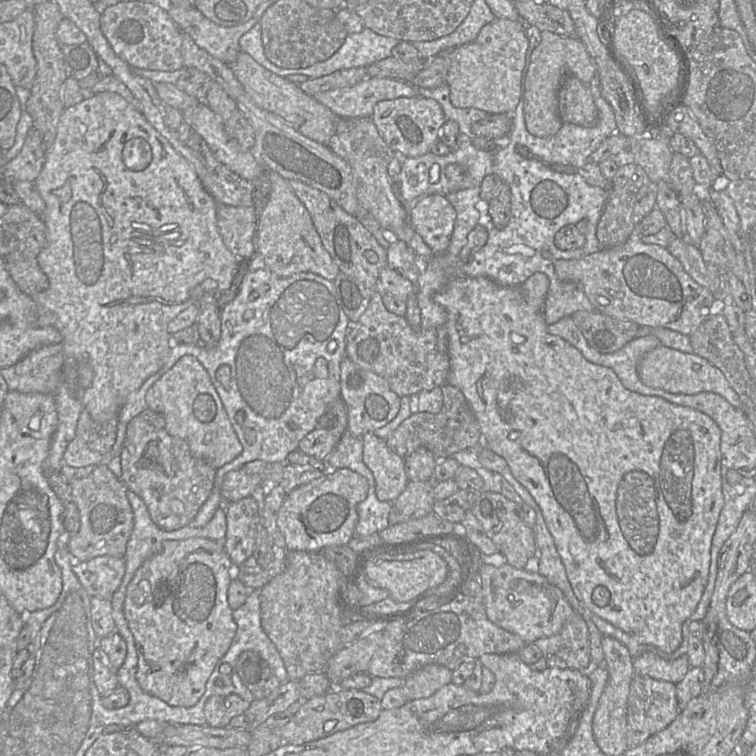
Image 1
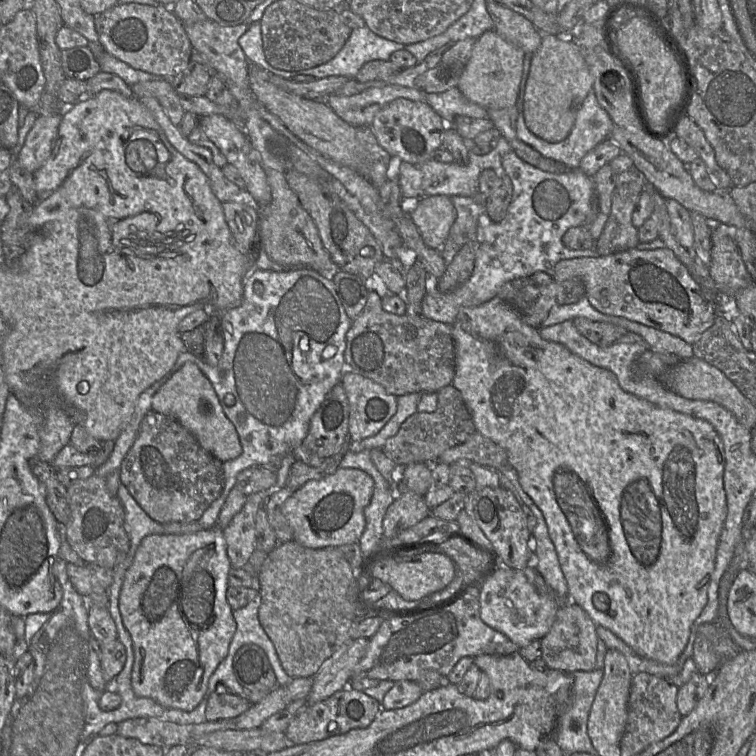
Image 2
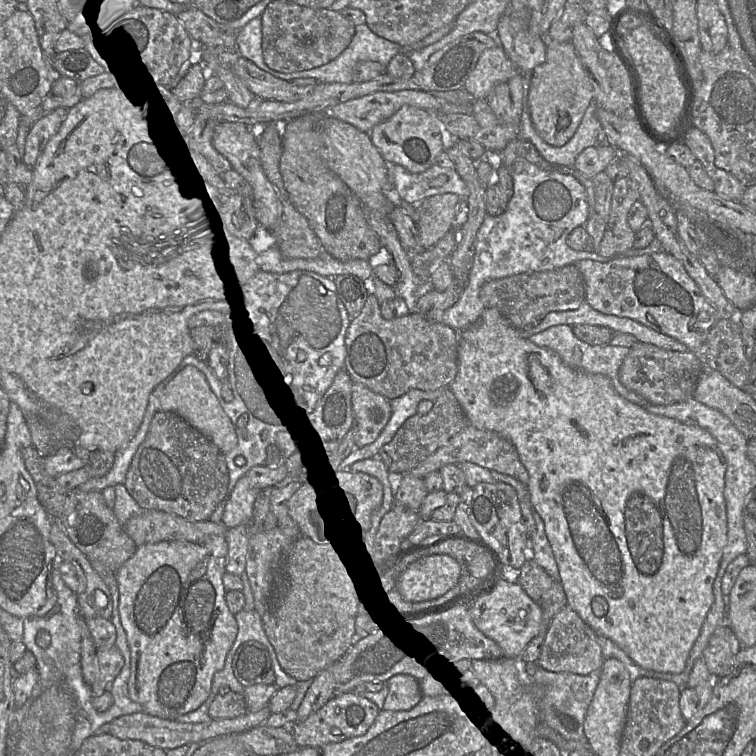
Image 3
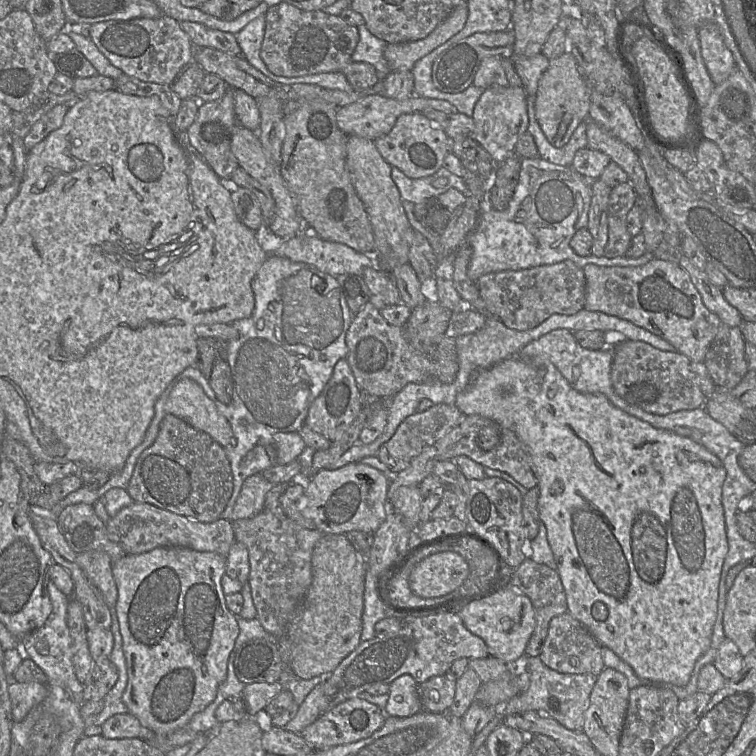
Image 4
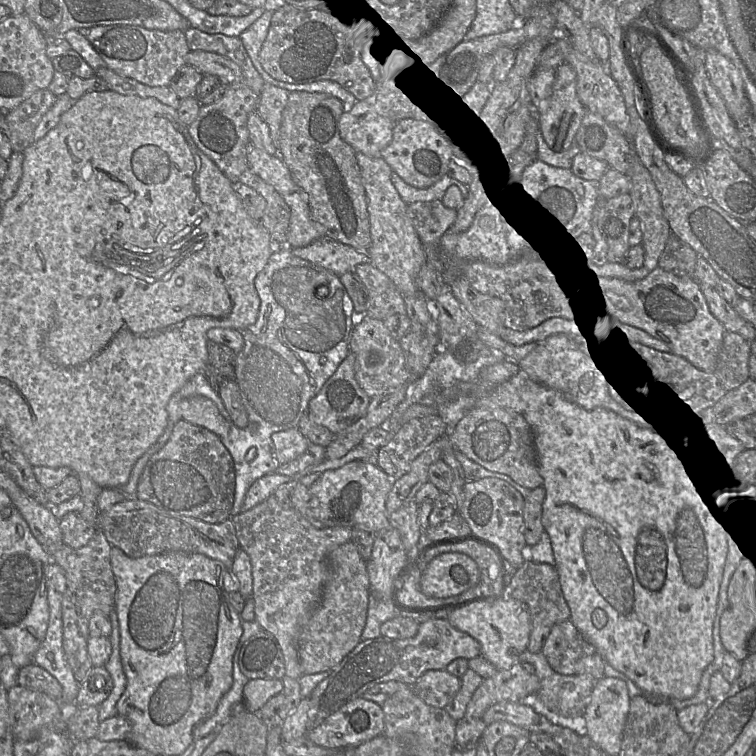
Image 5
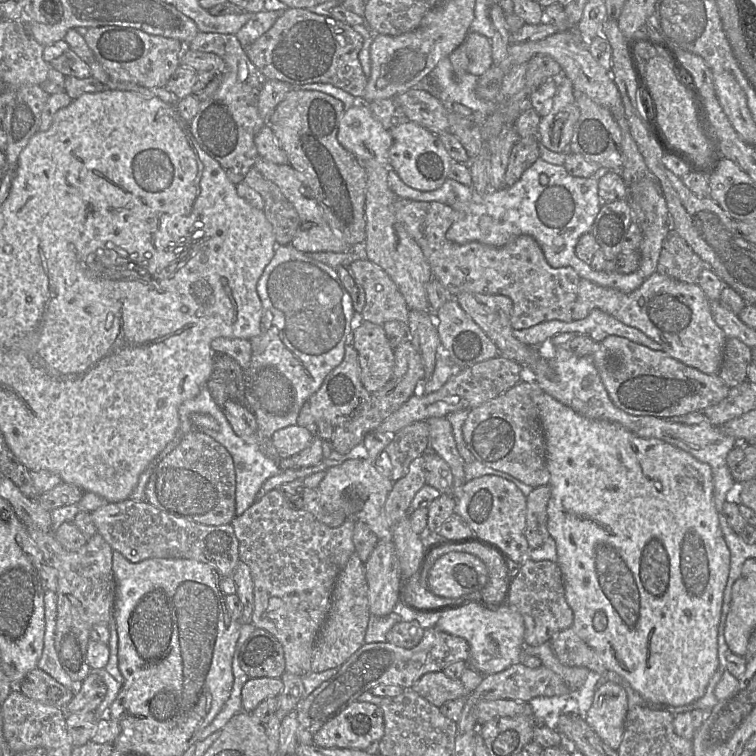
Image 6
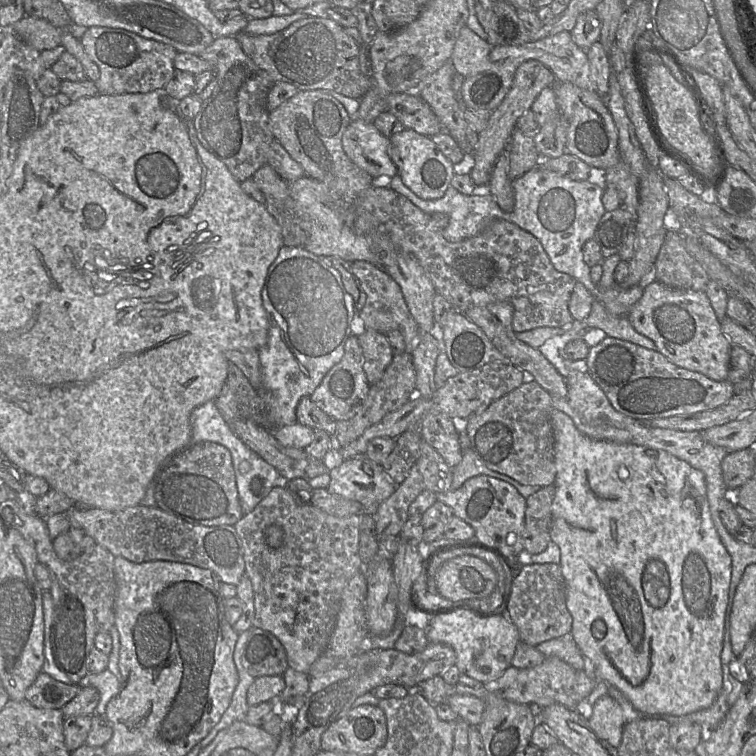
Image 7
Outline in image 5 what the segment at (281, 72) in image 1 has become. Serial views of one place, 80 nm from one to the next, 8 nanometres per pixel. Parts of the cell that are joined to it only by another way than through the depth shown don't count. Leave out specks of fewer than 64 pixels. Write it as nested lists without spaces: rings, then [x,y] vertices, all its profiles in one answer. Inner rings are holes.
[[[265,10],[257,20],[255,20],[239,35],[239,38],[242,41],[254,67],[262,75],[266,83],[275,85],[275,81],[277,81],[286,85],[295,84],[275,79],[264,70],[259,61],[259,52],[267,36],[273,12],[274,11]]]

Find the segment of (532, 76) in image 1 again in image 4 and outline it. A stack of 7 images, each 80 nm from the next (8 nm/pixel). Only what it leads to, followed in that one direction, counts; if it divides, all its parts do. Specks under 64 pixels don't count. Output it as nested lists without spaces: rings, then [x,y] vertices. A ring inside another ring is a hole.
[[[570,51],[549,60],[548,68],[538,82],[534,110],[538,124],[552,146],[556,148],[565,146],[578,125],[585,119],[590,119],[591,88]]]

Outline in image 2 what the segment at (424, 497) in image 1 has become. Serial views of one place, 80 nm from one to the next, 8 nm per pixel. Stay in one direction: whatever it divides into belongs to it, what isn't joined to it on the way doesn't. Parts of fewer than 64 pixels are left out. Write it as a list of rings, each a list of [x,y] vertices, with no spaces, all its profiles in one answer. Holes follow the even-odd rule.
[[[414,492],[396,494],[384,515],[383,538],[394,539],[401,531],[417,524],[430,514],[424,496]]]

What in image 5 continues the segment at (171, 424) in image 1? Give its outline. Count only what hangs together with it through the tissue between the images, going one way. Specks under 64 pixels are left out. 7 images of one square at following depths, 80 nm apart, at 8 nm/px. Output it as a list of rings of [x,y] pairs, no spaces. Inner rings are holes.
[[[203,396],[183,399],[179,404],[182,420],[209,430],[220,439],[229,435],[229,425],[219,413],[215,403]]]

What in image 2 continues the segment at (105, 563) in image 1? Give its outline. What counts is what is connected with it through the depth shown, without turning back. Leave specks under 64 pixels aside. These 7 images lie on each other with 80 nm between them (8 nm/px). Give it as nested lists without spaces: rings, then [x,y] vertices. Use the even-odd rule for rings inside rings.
[[[67,563],[67,575],[75,590],[83,597],[91,594],[108,594],[113,582],[113,570],[92,563]]]

